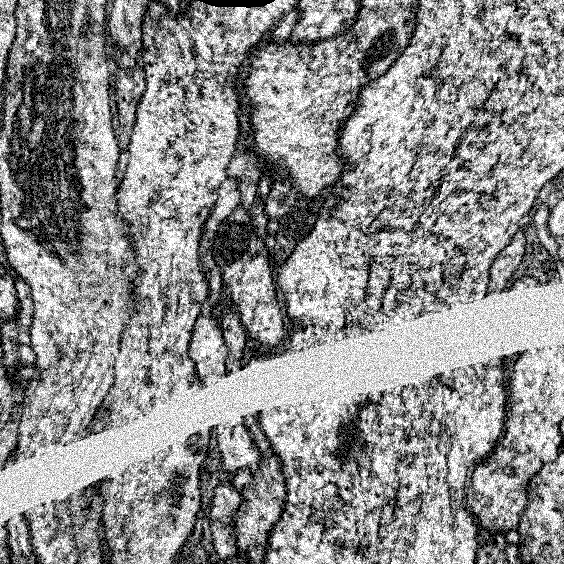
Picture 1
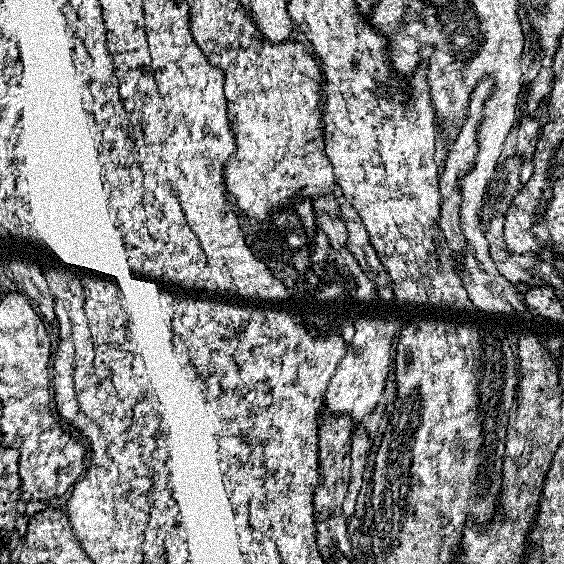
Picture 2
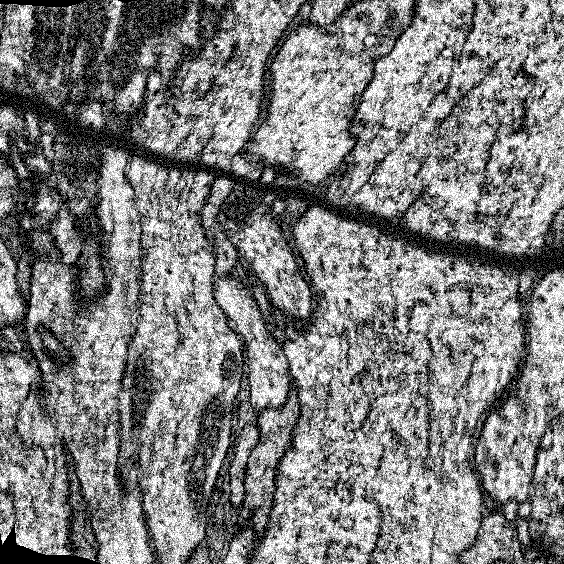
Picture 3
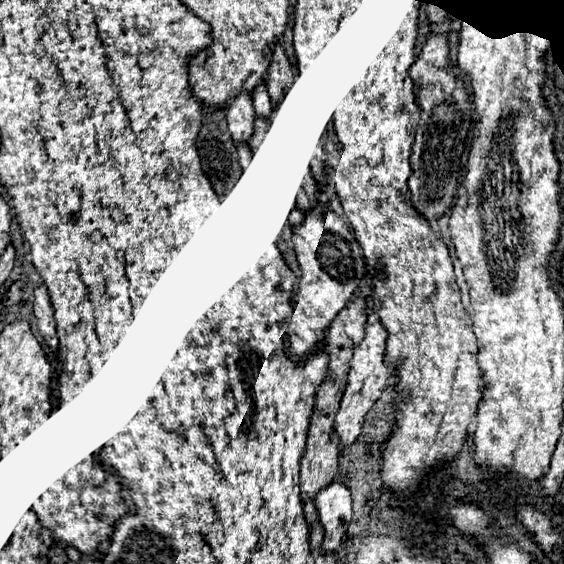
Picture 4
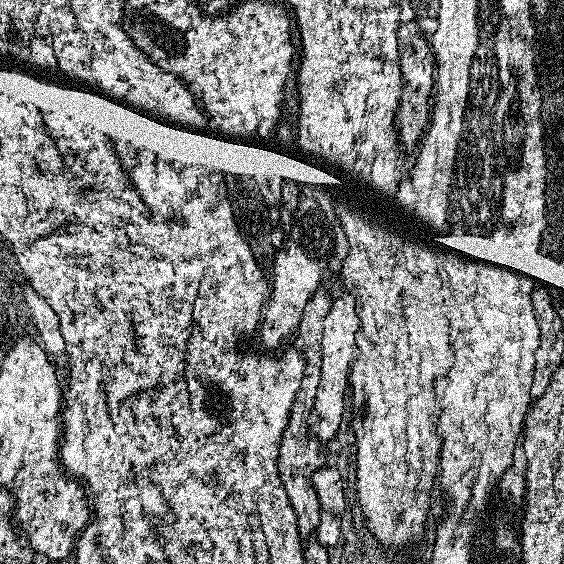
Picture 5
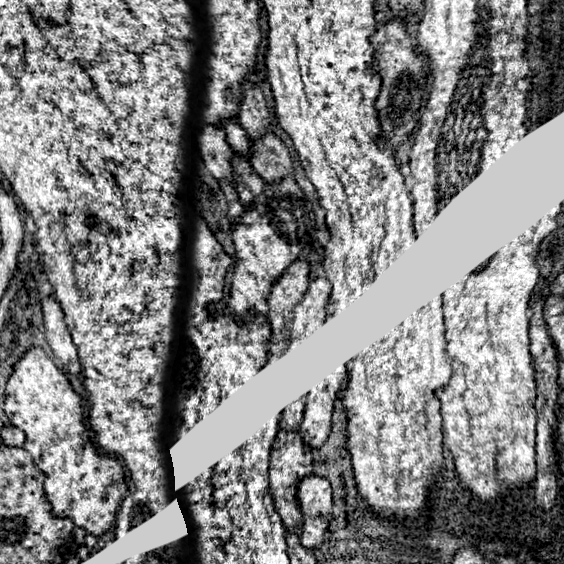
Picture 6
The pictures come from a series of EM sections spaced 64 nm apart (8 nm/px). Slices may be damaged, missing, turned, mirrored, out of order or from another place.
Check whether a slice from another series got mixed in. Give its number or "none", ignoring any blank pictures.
none

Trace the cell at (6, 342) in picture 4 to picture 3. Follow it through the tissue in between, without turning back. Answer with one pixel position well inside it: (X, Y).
(562, 309)

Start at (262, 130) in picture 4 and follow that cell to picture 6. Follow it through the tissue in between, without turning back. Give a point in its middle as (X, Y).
(248, 185)

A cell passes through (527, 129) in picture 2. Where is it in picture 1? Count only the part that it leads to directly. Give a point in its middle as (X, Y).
(35, 137)

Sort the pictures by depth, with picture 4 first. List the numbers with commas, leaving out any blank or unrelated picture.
4, 6, 5, 1, 3, 2

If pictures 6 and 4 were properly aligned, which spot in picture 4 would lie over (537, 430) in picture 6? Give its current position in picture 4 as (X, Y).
(558, 446)

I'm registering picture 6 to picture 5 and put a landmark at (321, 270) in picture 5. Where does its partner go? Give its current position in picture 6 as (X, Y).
(298, 256)

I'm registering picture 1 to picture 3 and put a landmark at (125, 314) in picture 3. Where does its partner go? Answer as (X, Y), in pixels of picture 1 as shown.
(121, 323)

